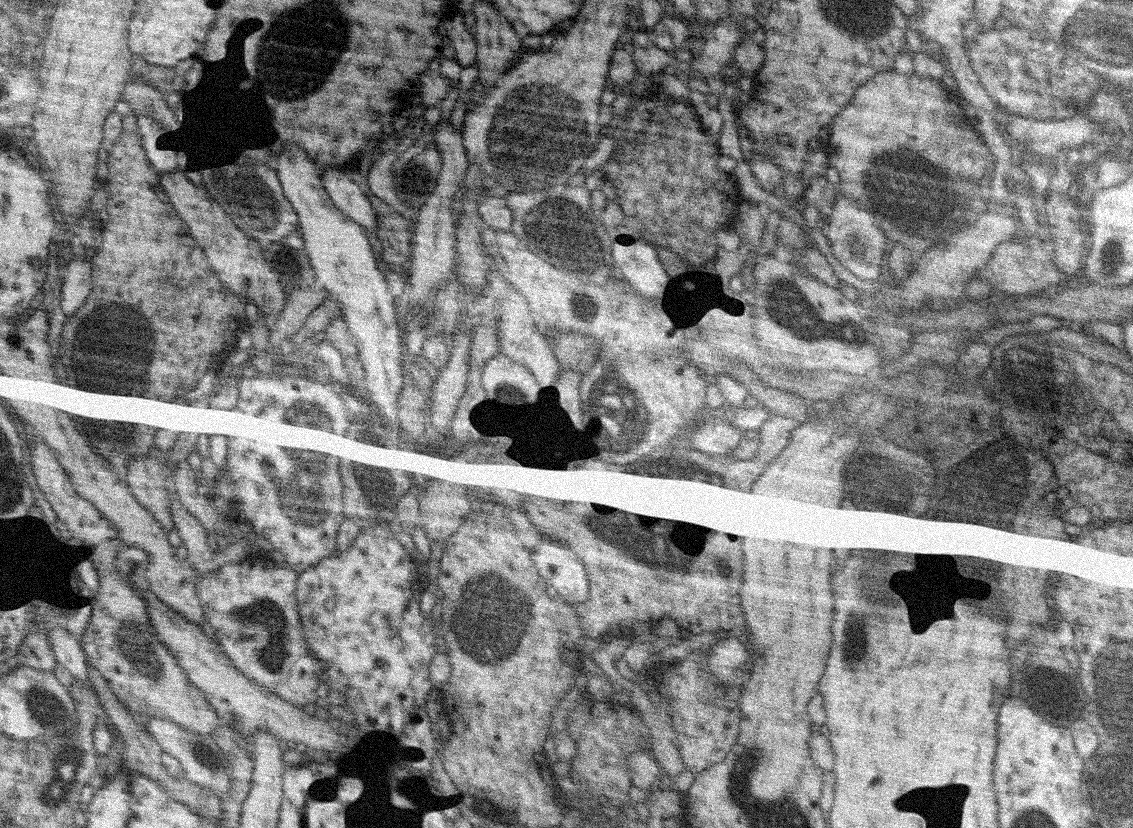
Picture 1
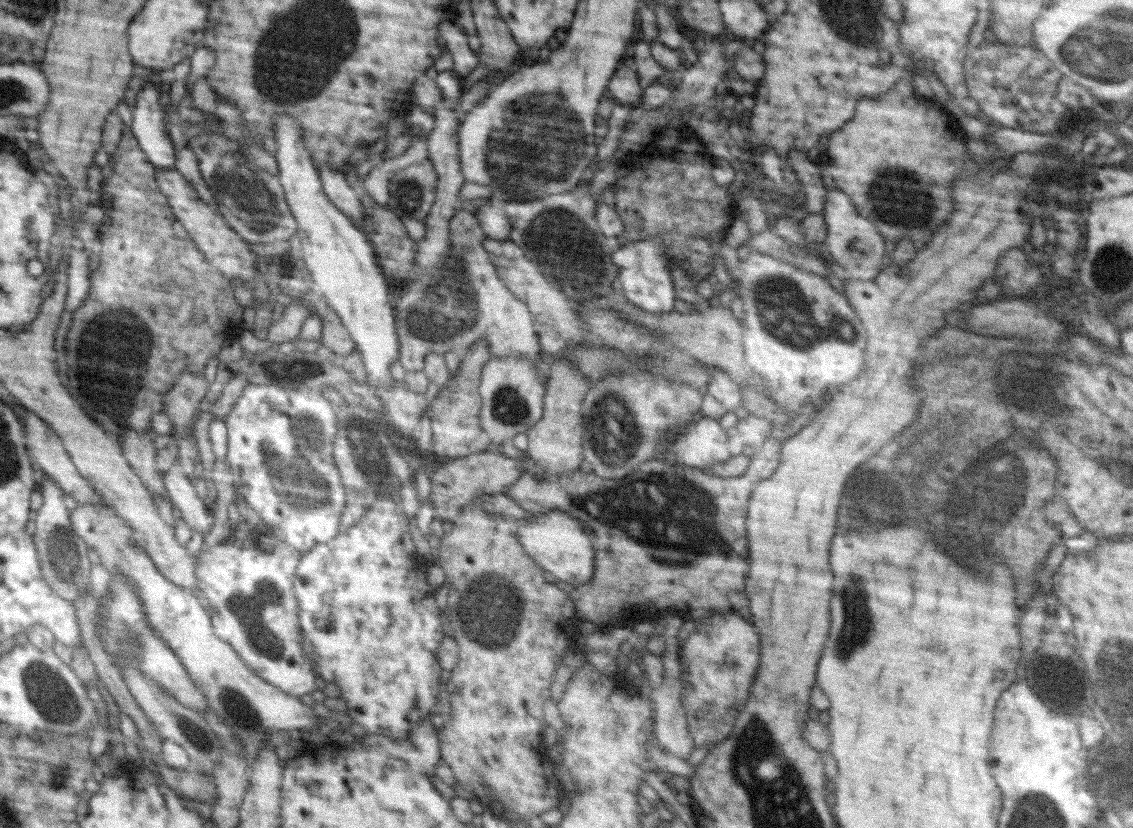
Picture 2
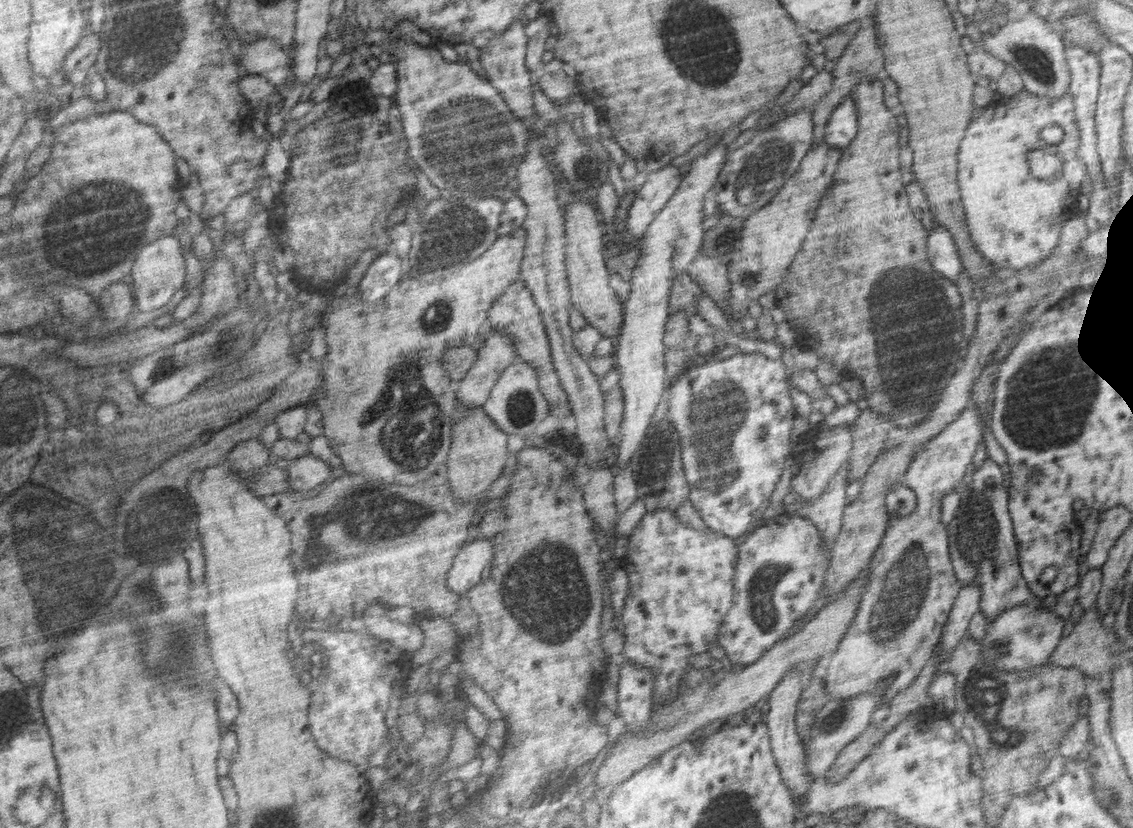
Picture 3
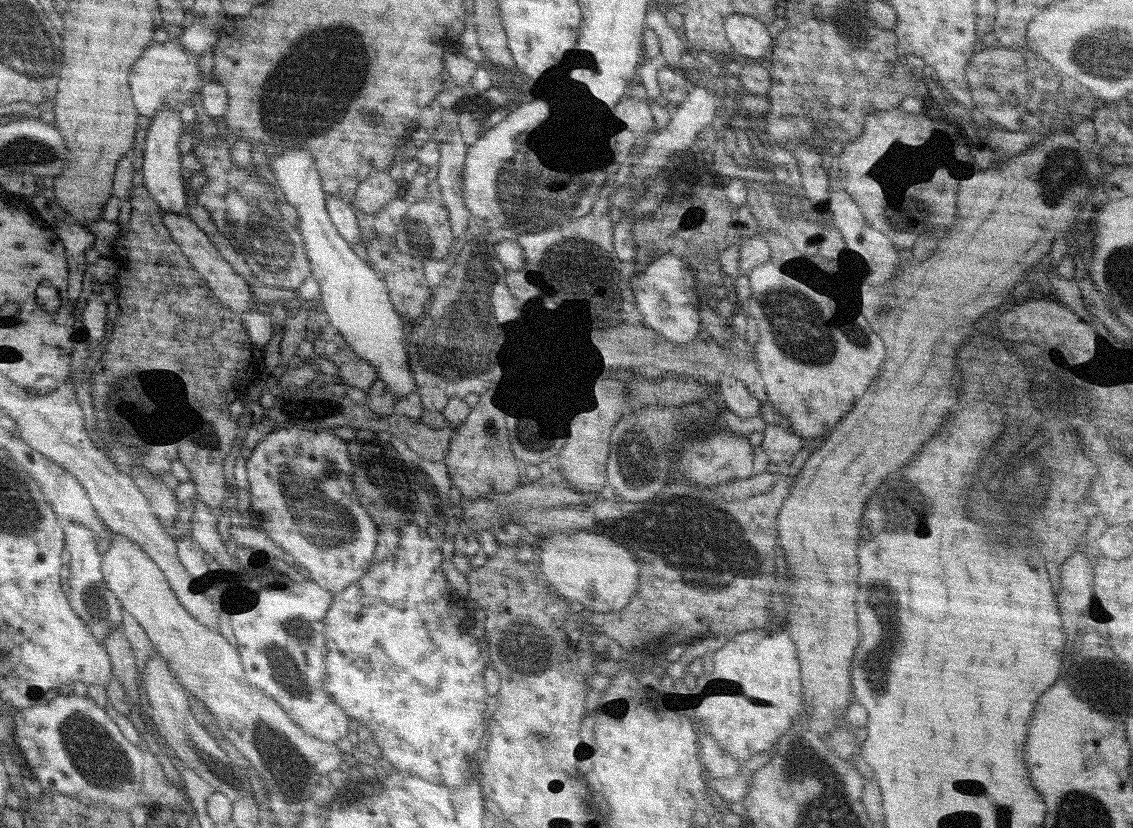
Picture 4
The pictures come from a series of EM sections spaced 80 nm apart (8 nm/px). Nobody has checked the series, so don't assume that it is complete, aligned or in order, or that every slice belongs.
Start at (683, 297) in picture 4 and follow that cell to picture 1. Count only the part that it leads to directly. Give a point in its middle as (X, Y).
(640, 263)

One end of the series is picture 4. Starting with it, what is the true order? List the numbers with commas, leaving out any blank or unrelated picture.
4, 2, 1, 3

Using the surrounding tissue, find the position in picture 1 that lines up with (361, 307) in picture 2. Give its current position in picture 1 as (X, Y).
(362, 303)

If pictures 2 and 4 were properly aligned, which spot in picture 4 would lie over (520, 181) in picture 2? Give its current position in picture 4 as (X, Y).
(532, 211)

